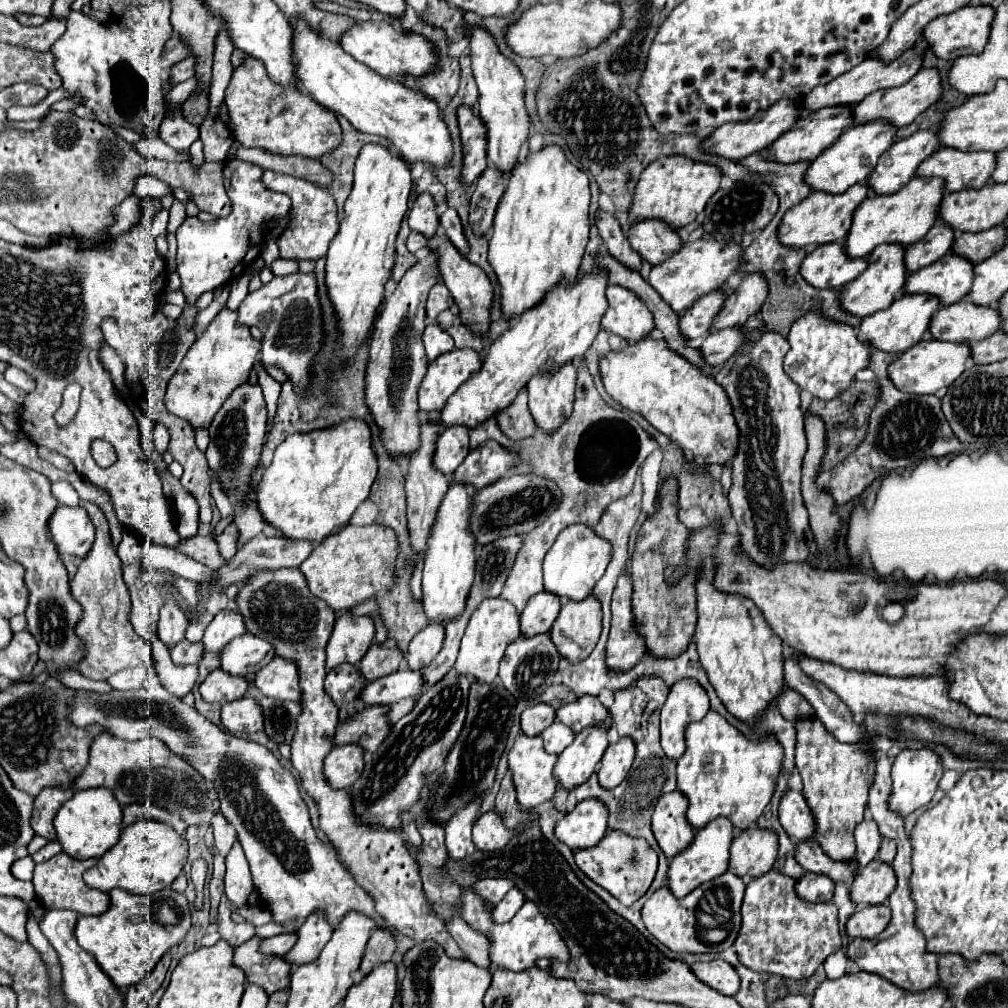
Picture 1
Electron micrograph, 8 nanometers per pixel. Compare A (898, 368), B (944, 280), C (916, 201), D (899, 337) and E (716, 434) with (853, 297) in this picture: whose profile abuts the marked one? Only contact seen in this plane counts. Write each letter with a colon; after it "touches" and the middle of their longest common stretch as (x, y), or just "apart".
A: apart
B: touches (905, 282)
C: touches (885, 244)
D: touches (884, 308)
E: apart

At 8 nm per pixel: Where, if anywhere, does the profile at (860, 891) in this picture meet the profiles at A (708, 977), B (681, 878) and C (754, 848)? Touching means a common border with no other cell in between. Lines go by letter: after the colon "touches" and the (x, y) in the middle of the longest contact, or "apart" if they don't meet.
A: apart
B: apart
C: apart

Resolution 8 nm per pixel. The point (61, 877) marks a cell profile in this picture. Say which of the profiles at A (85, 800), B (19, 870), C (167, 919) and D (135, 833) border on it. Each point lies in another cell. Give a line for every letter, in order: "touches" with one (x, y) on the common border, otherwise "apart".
A: touches (78, 858)
B: touches (32, 872)
C: touches (101, 912)
D: touches (91, 886)

